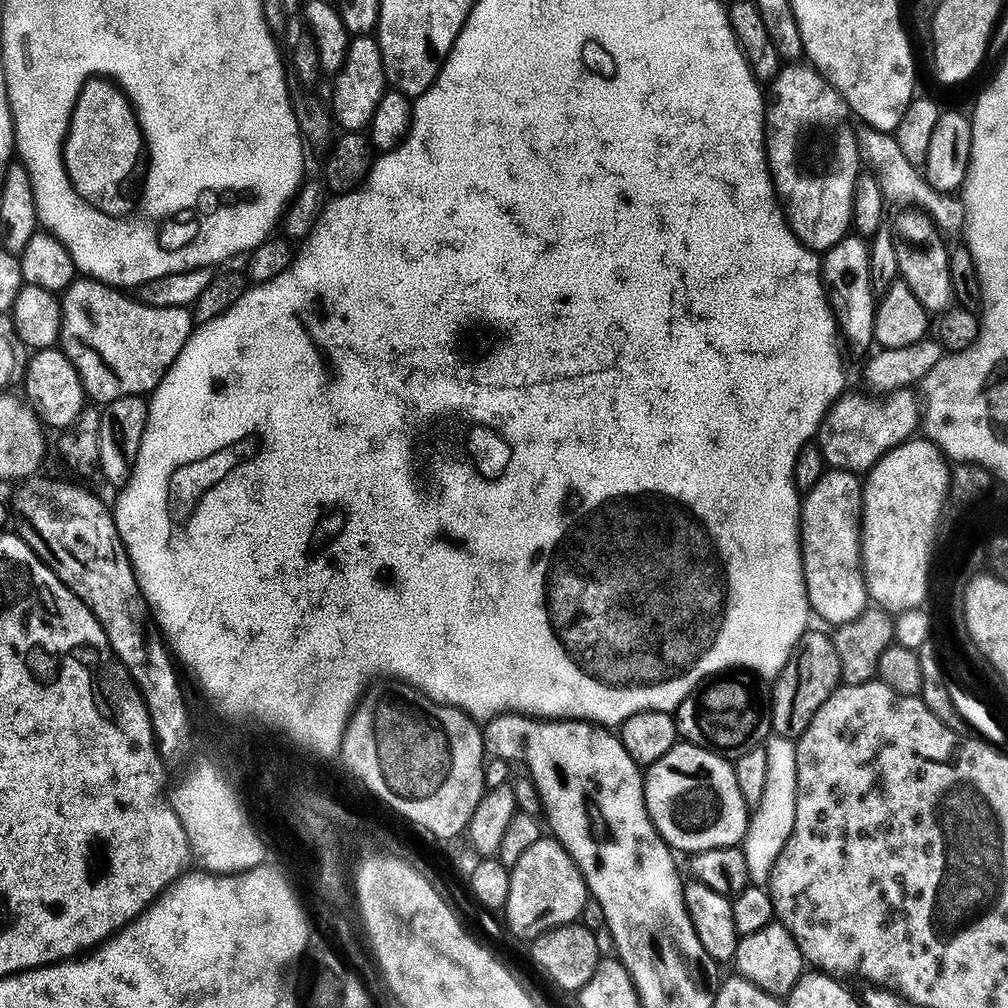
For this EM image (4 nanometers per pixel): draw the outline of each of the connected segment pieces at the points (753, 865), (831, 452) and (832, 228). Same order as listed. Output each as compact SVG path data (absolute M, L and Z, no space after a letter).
M772 734L767 737L766 747L770 758L770 771L766 773L766 791L762 794L762 802L754 805L748 821L748 832L744 835L742 845L746 858L746 866L749 867L749 878L755 887L767 889L772 883L772 871L782 854L782 850L787 848L792 831L794 830L794 818L798 810L798 754L796 753L797 741L787 740L779 734Z
M899 390L887 394L868 394L870 396L841 396L832 405L818 440L827 467L842 472L867 474L886 453L913 439L917 435L916 427L922 424L922 404L918 396L916 401L913 392Z
M785 67L774 81L777 104L766 116L768 168L793 234L811 252L823 254L853 231L854 194L862 175L860 142L842 94L815 68L802 67Z

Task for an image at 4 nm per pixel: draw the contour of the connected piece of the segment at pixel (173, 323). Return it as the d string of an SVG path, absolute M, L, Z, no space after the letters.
M91 278L77 279L63 293L62 351L80 371L89 397L111 402L156 391L192 337L194 323L187 308L155 308L140 303L121 289Z

